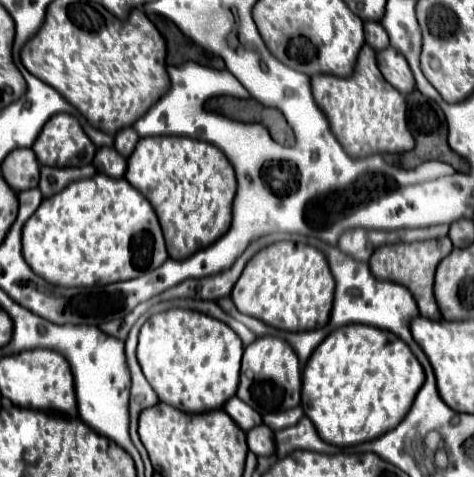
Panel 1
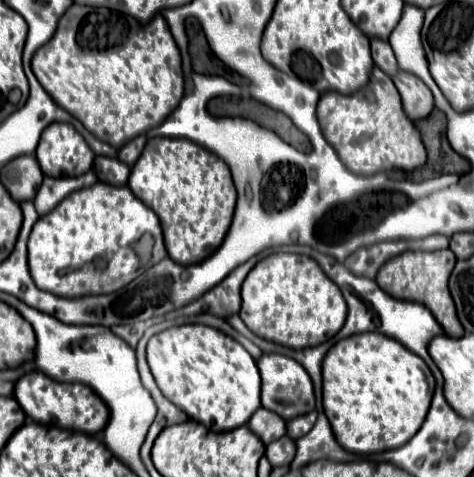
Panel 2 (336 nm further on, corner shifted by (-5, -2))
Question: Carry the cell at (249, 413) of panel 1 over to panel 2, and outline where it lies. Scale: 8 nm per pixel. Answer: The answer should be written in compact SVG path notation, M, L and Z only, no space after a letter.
M260 407L250 417L248 427L262 439L264 445L266 443L272 443L274 439L280 439L282 435L286 435L286 421L280 415L272 413L272 411L264 409L264 407Z

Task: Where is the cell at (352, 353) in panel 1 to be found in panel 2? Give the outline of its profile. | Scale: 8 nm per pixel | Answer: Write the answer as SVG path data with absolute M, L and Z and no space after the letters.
M380 333L340 339L322 361L324 413L336 441L352 453L368 455L396 449L416 435L434 393L428 365L402 343Z

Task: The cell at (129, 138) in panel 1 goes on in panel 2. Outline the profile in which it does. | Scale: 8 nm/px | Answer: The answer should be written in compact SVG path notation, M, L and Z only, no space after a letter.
M140 135L140 137L128 141L128 143L118 151L118 159L120 159L122 163L126 163L128 167L132 167L132 165L136 163L136 159L140 157L142 149L144 149L144 143L146 143L146 135Z

